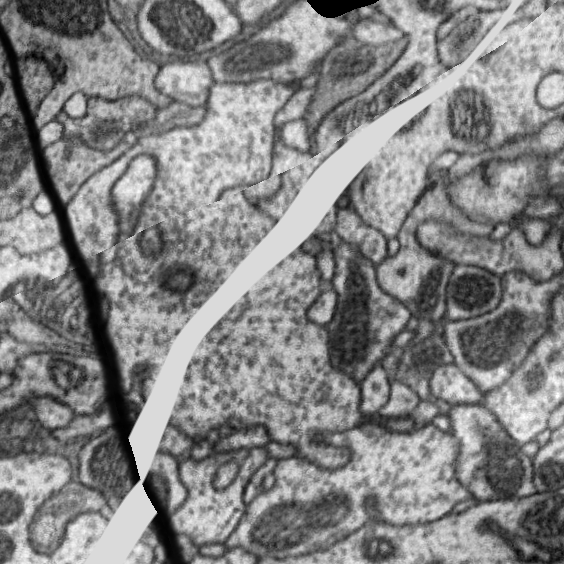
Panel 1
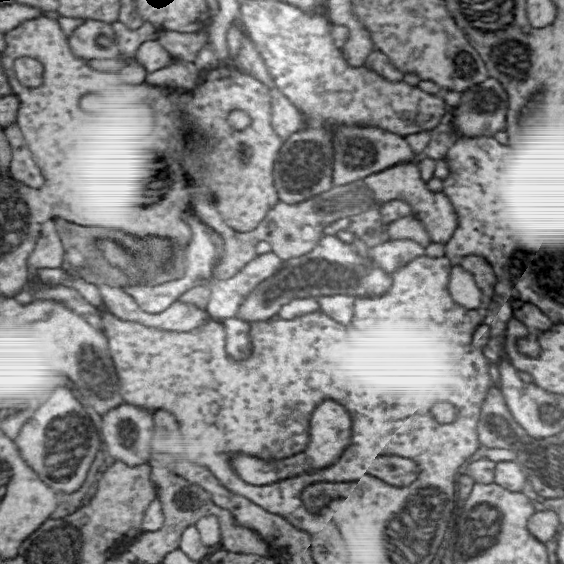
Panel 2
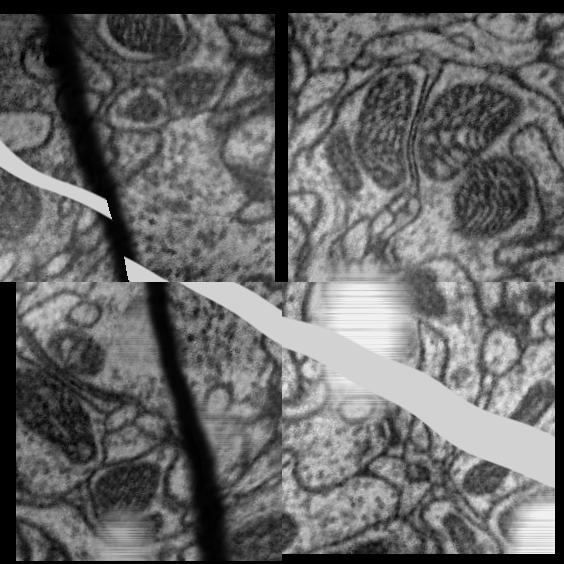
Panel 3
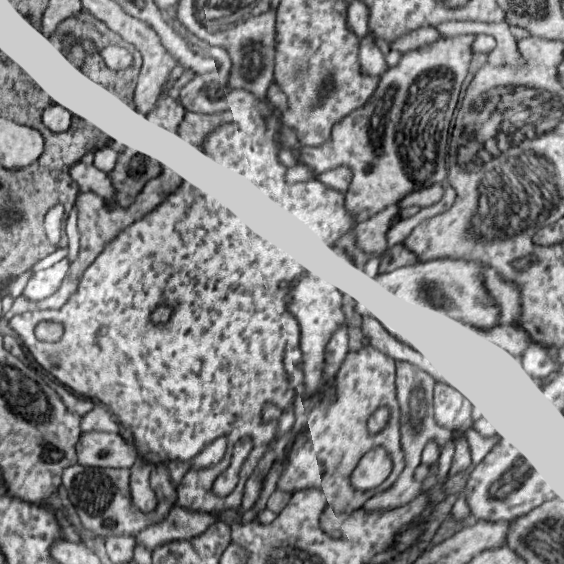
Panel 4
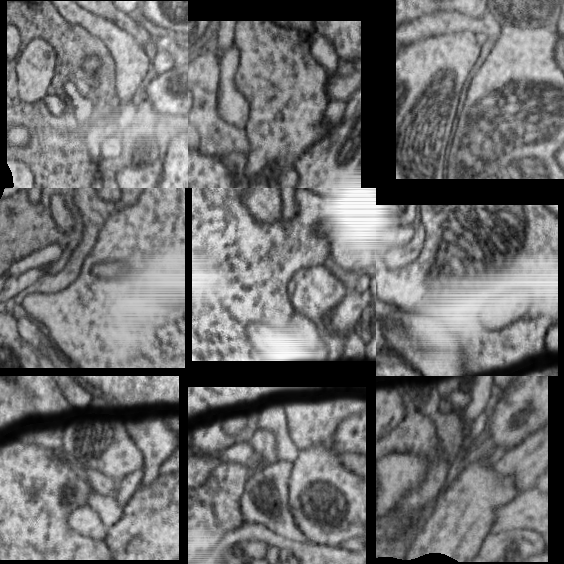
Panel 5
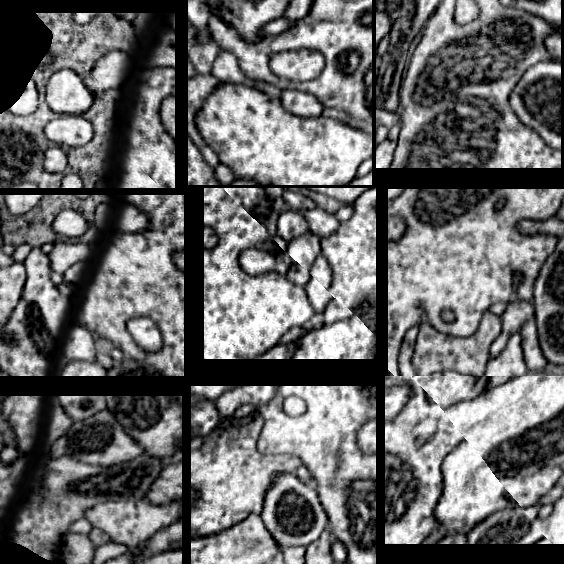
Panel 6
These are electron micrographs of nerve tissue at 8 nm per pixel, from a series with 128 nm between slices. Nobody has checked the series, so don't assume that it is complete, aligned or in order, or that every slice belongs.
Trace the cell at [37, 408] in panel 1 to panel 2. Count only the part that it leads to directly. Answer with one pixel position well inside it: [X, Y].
[542, 525]

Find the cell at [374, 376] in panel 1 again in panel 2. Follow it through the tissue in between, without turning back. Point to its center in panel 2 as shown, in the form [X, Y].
[391, 254]

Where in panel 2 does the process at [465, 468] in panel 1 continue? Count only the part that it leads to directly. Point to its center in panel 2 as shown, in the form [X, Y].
[483, 110]

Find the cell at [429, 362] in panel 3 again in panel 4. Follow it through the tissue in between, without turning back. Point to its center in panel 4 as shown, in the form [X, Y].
[453, 409]

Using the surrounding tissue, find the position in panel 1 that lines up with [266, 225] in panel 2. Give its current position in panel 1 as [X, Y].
[417, 254]

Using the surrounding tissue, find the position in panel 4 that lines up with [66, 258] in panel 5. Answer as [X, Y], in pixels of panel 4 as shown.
[62, 278]

